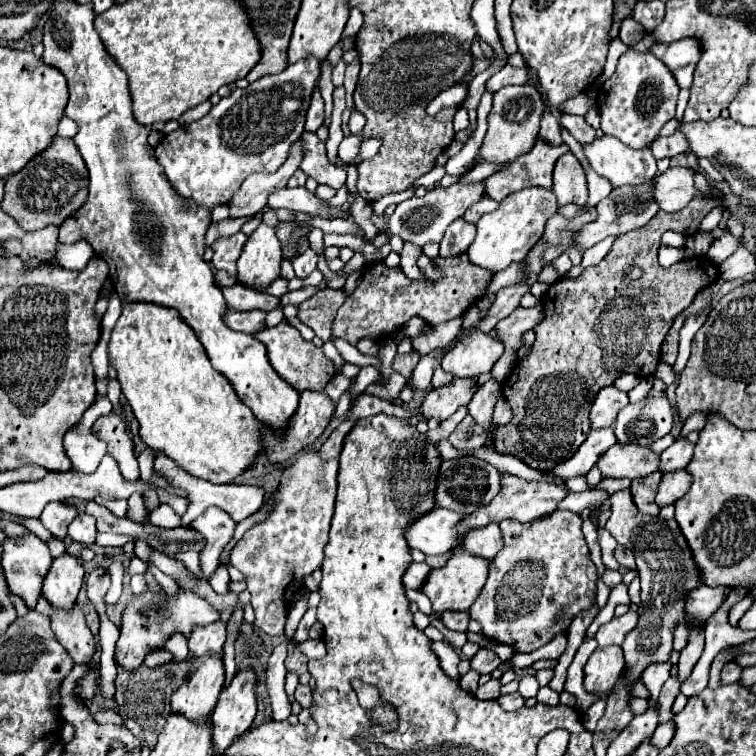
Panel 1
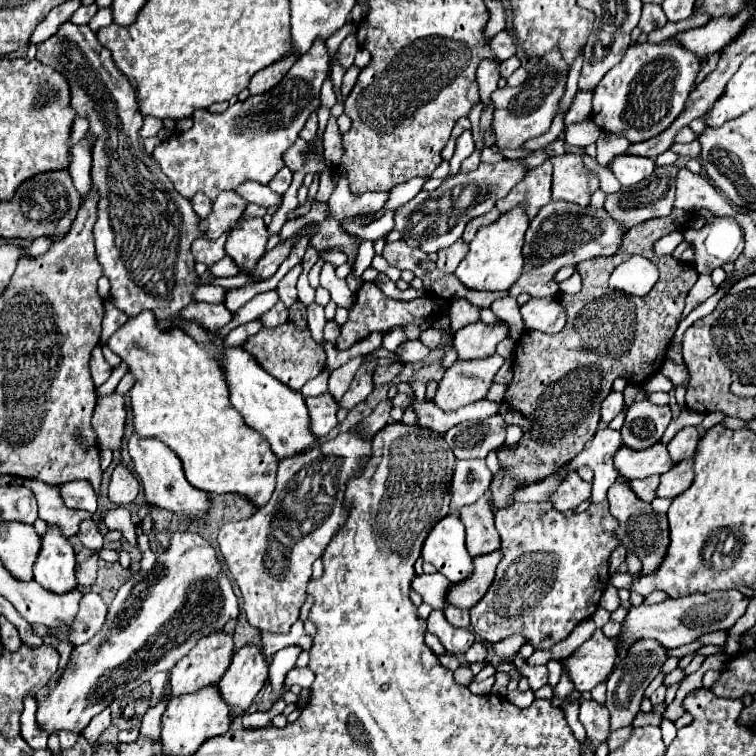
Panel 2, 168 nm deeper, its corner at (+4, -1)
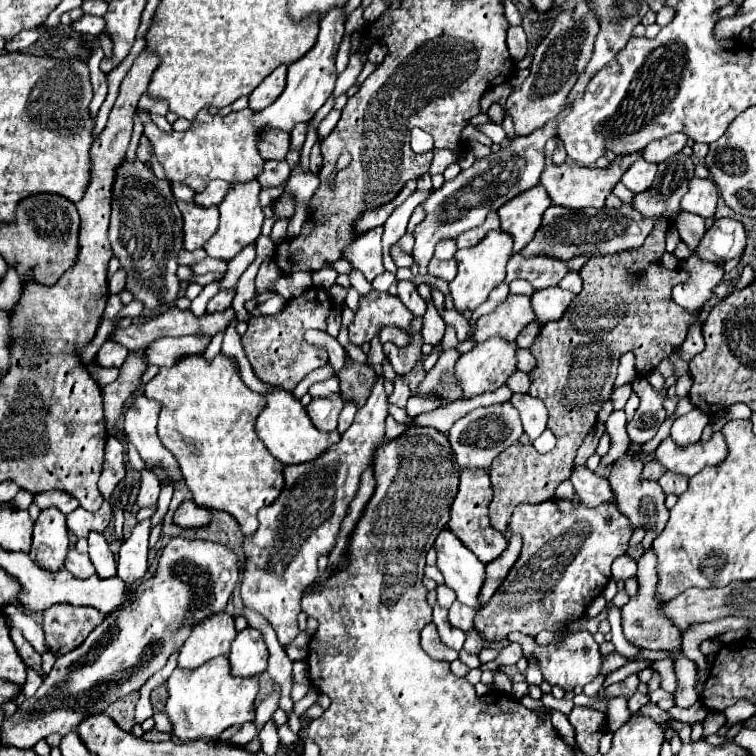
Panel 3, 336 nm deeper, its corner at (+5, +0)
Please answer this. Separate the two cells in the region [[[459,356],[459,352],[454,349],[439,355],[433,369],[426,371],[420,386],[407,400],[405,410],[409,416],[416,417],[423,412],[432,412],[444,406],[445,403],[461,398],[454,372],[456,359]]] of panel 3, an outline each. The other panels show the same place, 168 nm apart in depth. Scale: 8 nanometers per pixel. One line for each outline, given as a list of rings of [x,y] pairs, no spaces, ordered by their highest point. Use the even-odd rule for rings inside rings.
[[[454,349],[447,350],[439,355],[437,363],[432,370],[425,373],[425,377],[415,394],[423,395],[436,393],[443,402],[449,403],[461,398],[459,385],[456,383],[454,367],[456,359],[460,356]]]
[[[411,393],[410,398],[407,400],[405,410],[407,410],[409,416],[416,417],[419,414],[423,414],[423,412],[432,412],[444,405],[445,402],[436,393],[423,395]]]

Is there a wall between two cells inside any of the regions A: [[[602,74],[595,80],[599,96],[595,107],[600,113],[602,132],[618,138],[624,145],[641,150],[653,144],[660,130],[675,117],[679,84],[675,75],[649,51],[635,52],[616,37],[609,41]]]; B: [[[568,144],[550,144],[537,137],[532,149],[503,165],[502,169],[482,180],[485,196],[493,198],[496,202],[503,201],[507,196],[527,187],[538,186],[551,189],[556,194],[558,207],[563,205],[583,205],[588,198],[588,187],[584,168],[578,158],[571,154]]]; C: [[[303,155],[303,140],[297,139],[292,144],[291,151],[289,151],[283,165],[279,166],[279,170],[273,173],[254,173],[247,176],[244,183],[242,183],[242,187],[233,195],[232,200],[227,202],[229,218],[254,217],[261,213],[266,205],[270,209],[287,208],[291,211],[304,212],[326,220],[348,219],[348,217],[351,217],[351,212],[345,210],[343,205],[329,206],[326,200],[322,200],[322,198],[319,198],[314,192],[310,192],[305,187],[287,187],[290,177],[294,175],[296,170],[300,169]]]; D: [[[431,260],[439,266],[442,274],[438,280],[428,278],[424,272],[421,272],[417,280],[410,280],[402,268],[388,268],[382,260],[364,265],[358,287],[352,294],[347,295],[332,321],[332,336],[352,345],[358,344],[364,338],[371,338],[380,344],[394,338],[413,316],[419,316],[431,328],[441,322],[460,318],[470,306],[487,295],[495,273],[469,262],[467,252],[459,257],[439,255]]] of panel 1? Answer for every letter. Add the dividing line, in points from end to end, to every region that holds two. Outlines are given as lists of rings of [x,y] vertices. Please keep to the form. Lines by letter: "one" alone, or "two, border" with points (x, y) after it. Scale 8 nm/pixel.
A: two, border (629, 50), (625, 51), (618, 58), (615, 70), (599, 88)
B: two, border (568, 152), (564, 153), (553, 165), (552, 188)
C: two, border (286, 187), (274, 190), (268, 196), (267, 204)
D: one

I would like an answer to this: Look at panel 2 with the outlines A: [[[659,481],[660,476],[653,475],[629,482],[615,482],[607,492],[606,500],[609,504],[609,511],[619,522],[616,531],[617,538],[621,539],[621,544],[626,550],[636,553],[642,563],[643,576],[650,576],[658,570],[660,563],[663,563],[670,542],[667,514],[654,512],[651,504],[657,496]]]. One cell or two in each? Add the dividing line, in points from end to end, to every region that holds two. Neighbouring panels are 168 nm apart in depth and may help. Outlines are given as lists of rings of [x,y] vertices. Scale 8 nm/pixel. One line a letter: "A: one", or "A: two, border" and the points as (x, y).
A: two, border (629, 482), (628, 486), (631, 490), (643, 501), (650, 503)

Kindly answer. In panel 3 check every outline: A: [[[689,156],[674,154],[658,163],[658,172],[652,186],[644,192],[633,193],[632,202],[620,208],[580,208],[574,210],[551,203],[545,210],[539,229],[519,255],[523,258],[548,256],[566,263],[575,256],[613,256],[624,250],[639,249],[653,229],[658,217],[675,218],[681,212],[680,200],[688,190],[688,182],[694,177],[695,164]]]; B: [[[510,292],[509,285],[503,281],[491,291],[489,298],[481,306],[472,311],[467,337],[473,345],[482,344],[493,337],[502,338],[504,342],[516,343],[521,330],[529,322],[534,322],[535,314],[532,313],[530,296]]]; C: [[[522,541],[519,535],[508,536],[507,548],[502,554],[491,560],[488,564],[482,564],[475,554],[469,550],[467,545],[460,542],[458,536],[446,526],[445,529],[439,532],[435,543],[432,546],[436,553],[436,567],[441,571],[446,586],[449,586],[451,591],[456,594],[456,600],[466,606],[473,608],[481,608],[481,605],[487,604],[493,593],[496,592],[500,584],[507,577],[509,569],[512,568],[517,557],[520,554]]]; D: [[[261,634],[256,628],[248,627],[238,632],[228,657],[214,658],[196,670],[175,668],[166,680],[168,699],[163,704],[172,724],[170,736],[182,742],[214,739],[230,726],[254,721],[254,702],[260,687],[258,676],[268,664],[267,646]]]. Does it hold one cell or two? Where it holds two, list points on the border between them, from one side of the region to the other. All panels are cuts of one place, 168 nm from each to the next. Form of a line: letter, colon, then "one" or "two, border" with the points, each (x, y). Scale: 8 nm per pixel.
A: two, border (630, 204), (643, 217), (653, 217), (655, 219)
B: two, border (509, 292), (502, 302), (488, 313), (484, 313), (476, 321), (469, 339)
C: two, border (485, 565), (484, 578), (476, 597), (481, 604)
D: two, border (228, 657), (229, 672), (234, 677), (257, 677)

